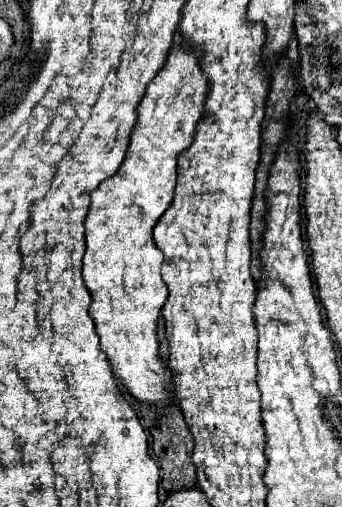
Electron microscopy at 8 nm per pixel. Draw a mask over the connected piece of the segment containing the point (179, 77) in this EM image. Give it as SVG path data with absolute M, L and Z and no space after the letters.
M174 41L170 51L168 51L168 57L166 57L166 63L164 67L158 71L158 75L148 83L148 91L146 91L146 97L142 99L140 107L138 107L138 123L132 131L132 137L130 137L130 145L128 145L128 151L126 151L126 159L124 163L120 165L120 169L108 177L106 181L102 181L98 185L98 189L92 195L92 203L90 203L90 211L86 215L86 253L84 253L84 261L82 261L82 277L84 277L84 283L92 295L92 305L90 305L90 317L94 319L94 325L96 325L96 333L100 337L100 349L108 355L108 361L112 365L112 371L114 371L114 377L120 377L120 381L128 387L128 391L140 399L140 401L148 401L152 405L158 405L160 409L166 405L168 401L168 385L170 385L170 379L172 379L172 373L170 369L166 367L166 363L160 361L158 357L158 339L156 339L156 321L160 317L160 309L168 297L168 289L160 277L160 267L162 267L162 253L158 251L158 247L154 245L154 239L152 239L152 229L154 225L158 223L158 217L162 217L162 213L170 207L172 199L174 199L174 183L176 183L176 159L180 155L180 151L188 149L194 141L194 135L196 135L196 123L200 121L202 113L204 113L204 101L206 101L206 95L208 95L208 79L206 75L202 73L200 69L200 51L194 47L194 45L188 45L186 41Z

